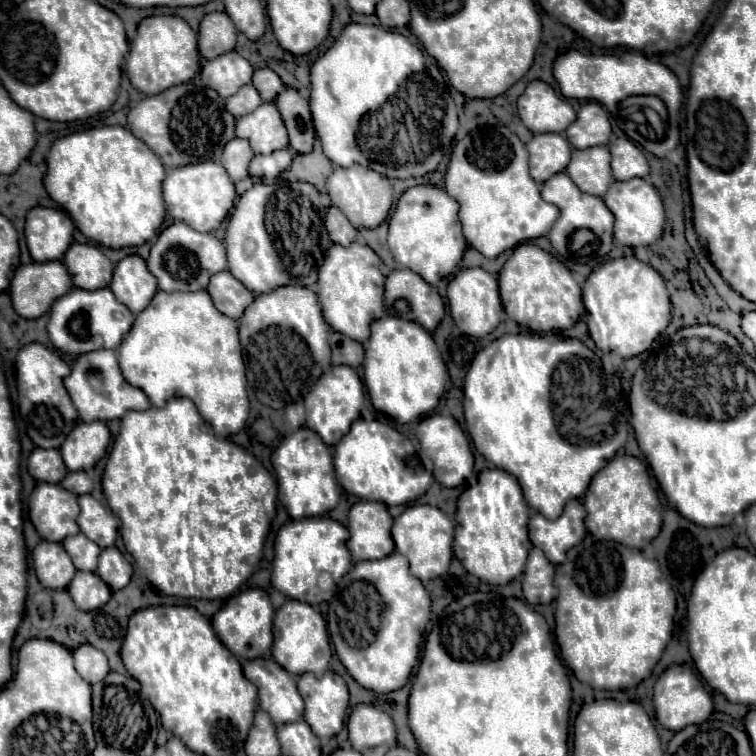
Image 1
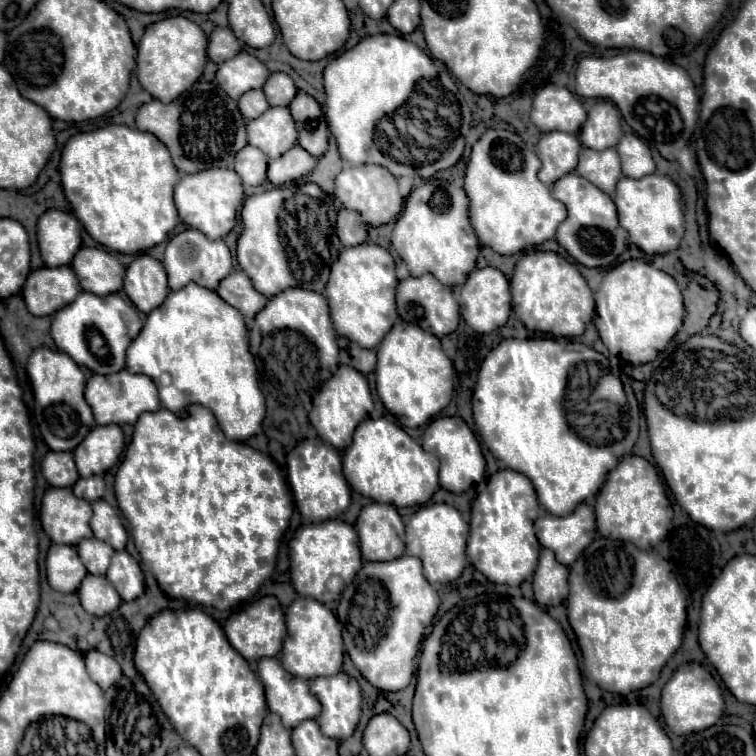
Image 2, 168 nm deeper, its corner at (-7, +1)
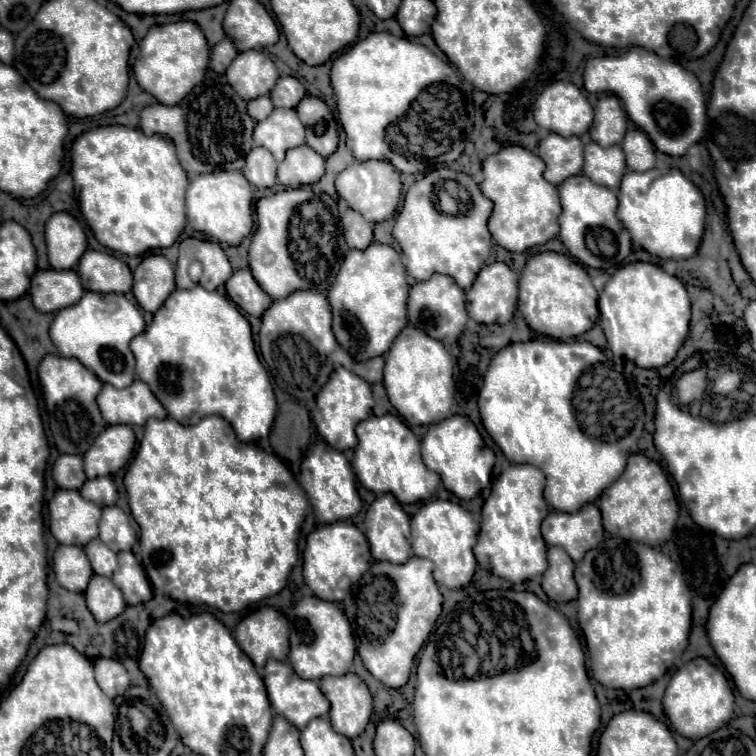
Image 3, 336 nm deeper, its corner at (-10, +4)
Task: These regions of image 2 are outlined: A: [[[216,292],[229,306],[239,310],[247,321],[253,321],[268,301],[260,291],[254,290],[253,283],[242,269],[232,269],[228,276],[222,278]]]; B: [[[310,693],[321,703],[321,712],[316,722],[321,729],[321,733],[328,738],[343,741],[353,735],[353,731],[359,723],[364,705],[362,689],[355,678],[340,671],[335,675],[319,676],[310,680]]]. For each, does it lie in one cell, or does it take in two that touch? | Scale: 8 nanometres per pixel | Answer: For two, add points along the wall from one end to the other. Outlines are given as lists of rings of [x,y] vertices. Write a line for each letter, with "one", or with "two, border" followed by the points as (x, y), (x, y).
A: one
B: one

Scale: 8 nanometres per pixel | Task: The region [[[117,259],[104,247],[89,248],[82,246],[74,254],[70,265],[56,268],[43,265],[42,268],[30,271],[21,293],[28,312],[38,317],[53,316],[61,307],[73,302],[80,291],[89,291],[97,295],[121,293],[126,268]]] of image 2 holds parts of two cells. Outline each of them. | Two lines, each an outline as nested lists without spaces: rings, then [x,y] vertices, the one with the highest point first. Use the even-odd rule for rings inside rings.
[[[80,247],[70,263],[82,291],[106,295],[121,293],[126,268],[108,249]]]
[[[70,265],[30,271],[22,287],[23,300],[33,316],[54,315],[61,307],[73,302],[82,291]]]

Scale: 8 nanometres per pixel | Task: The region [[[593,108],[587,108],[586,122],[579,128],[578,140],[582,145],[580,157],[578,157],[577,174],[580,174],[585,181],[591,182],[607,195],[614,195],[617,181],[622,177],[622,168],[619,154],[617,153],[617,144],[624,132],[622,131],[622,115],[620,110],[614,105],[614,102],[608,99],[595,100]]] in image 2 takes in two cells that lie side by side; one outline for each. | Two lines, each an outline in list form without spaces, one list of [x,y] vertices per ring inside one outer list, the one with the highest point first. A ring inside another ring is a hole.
[[[608,99],[595,100],[593,104],[593,108],[587,108],[586,122],[576,133],[580,144],[598,151],[616,148],[624,135],[620,110]]]
[[[582,147],[578,157],[577,174],[585,181],[591,182],[607,195],[614,195],[617,181],[622,177],[622,168],[616,148],[606,150],[592,150]]]

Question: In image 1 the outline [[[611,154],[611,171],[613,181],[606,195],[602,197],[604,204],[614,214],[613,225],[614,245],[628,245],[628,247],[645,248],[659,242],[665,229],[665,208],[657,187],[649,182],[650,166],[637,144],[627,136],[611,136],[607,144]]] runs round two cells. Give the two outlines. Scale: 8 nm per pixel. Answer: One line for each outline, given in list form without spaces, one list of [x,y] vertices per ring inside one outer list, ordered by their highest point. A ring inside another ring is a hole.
[[[611,136],[607,144],[611,154],[611,171],[615,180],[649,178],[649,163],[637,144],[627,136]]]
[[[632,178],[629,180],[615,180],[608,192],[602,197],[604,204],[614,214],[613,225],[614,245],[628,245],[628,247],[645,248],[659,242],[665,229],[665,208],[657,187],[647,178]]]

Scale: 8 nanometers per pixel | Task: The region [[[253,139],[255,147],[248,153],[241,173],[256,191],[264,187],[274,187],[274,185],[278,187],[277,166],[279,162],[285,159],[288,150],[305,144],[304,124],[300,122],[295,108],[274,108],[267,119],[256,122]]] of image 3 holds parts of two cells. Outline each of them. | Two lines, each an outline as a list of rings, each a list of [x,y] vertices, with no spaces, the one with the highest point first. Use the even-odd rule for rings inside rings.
[[[274,108],[264,121],[256,122],[253,131],[255,146],[272,153],[276,162],[282,162],[288,150],[305,144],[305,128],[295,108]]]
[[[255,146],[248,153],[241,173],[256,191],[264,187],[274,187],[274,185],[278,187],[278,164],[279,162],[276,162],[270,151],[265,150],[264,147]]]

